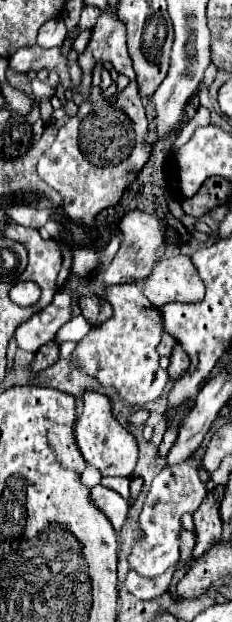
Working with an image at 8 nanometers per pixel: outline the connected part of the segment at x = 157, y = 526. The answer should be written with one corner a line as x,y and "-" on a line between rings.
176,464
166,466
150,484
150,490
146,494
142,512
138,516
138,524
142,530
142,536
134,540
134,546
128,554
128,564
132,570
136,570
144,578
154,578
166,572
168,568
178,564
180,558
180,516
184,512
194,512
202,498
206,496
206,486
200,482
198,472
190,464

